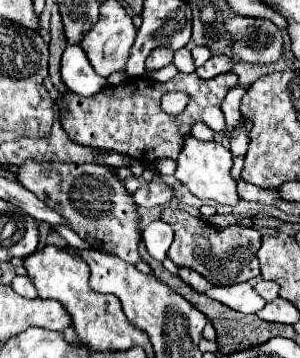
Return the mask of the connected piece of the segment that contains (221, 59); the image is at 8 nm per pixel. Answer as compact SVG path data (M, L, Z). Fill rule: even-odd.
M213 55L207 59L205 65L197 67L195 73L201 77L201 79L213 79L221 73L227 73L231 71L231 59L227 55Z

